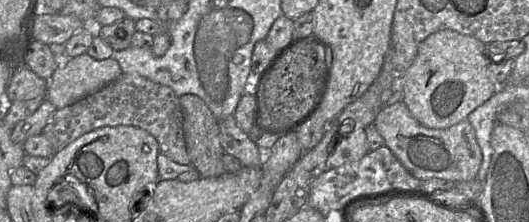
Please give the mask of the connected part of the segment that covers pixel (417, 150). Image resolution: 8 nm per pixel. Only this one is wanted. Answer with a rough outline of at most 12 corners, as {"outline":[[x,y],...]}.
{"outline":[[400,100],[374,124],[418,179],[476,179],[483,156],[467,119],[421,124]]}

